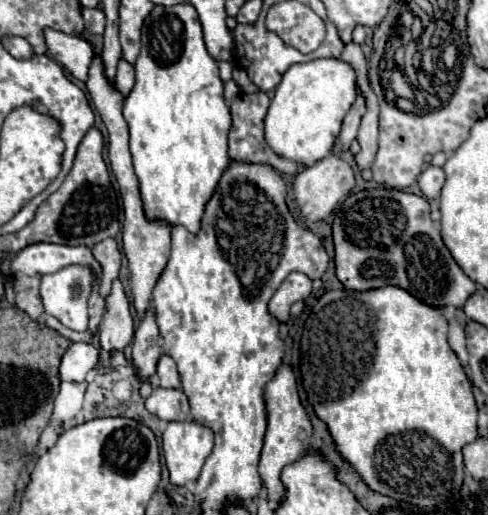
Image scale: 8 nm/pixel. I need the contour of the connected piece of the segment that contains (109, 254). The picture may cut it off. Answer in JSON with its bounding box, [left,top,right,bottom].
[92,238,122,298]

